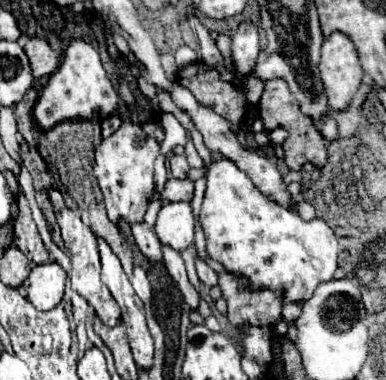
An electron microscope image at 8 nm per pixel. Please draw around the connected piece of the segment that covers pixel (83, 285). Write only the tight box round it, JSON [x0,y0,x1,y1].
[49,189,121,327]

